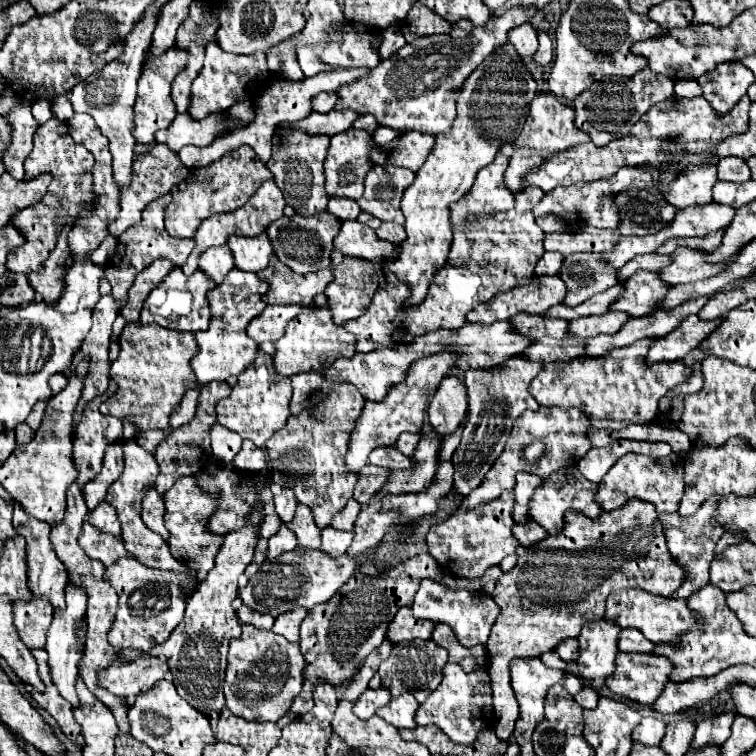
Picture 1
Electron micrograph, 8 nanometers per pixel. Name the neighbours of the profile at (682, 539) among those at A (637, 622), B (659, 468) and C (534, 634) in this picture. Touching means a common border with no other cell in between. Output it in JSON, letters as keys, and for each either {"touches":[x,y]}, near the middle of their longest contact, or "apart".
{"A":{"touches":[680,597]},"B":{"touches":[668,512]},"C":{"touches":[671,554]}}

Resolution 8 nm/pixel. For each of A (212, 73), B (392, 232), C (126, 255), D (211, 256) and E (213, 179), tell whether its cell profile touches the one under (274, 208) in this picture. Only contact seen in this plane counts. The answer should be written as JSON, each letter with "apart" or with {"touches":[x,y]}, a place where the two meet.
{"A":"apart","B":"apart","C":{"touches":[190,253]},"D":{"touches":[205,251]},"E":{"touches":[232,209]}}

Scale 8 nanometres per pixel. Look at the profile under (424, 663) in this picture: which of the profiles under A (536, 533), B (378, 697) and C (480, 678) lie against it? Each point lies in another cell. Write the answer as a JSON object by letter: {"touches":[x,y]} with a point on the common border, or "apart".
{"A":"apart","B":{"touches":[388,688]},"C":{"touches":[438,685]}}

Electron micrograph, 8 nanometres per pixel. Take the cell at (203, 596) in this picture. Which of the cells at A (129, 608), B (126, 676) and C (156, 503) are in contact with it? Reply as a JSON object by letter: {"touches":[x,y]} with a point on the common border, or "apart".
{"A":{"touches":[170,633]},"B":{"touches":[146,656]},"C":"apart"}

